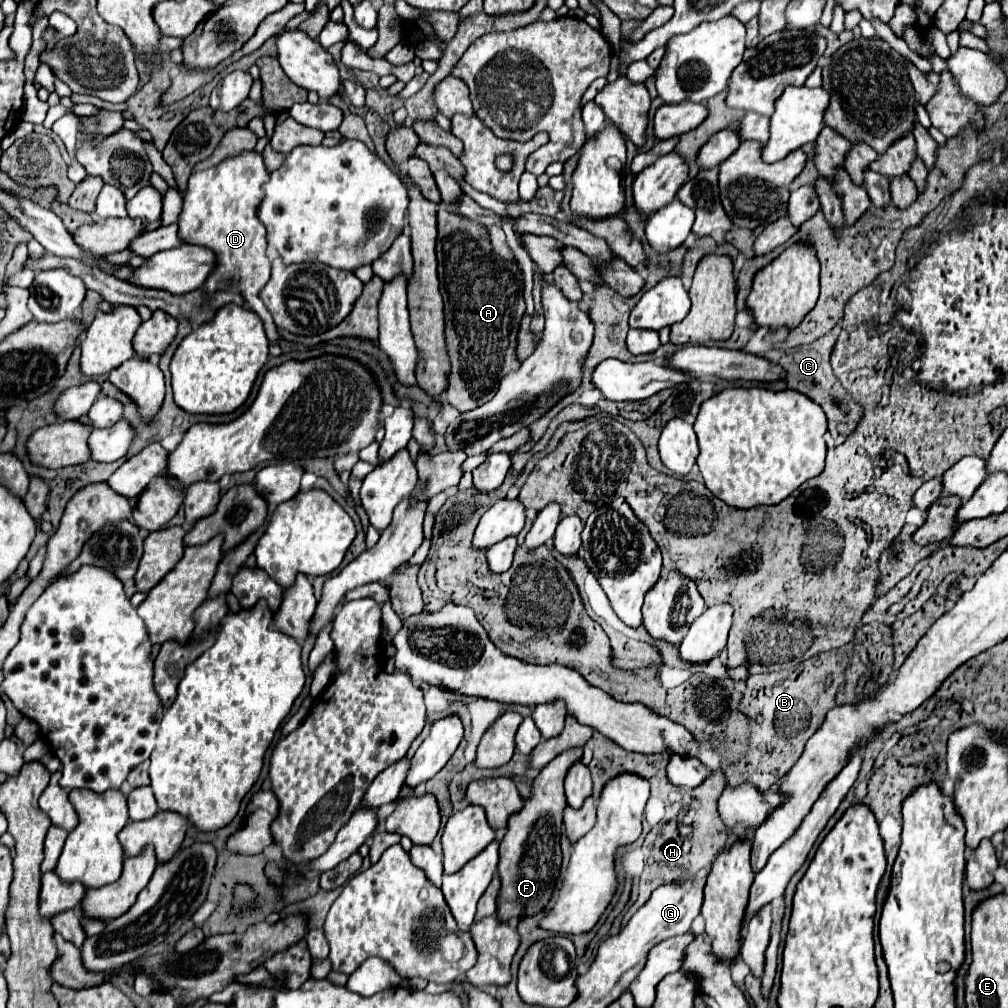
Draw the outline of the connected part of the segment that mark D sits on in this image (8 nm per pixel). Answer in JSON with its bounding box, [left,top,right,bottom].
[179,150,277,342]

